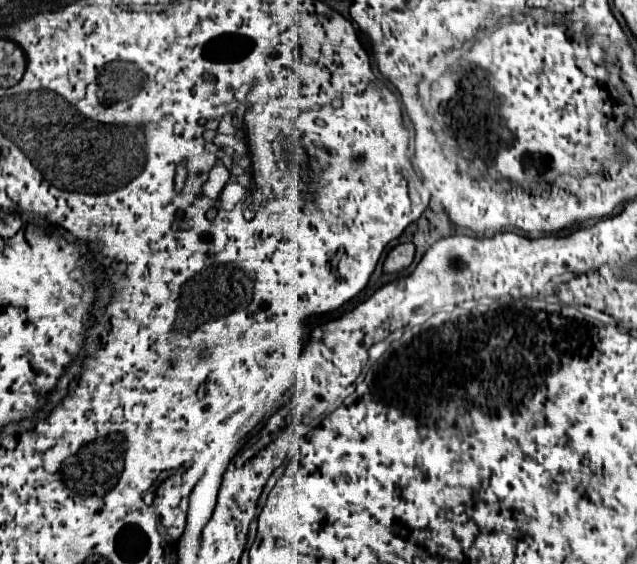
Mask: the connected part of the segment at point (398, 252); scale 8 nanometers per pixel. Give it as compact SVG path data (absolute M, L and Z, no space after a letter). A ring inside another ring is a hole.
M413 243L395 245L385 257L383 271L385 273L397 273L401 269L407 269L413 263L413 255L415 255L415 245Z

